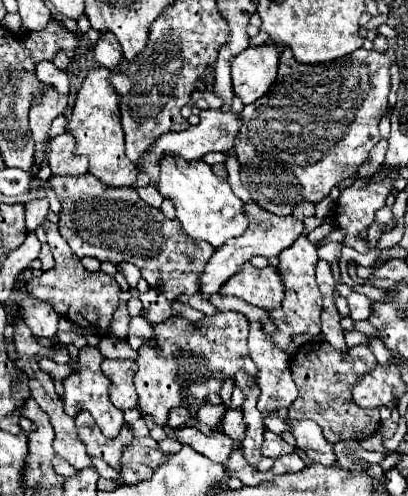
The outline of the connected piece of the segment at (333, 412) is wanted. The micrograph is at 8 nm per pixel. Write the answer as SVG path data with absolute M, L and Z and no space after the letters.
M317 343L303 347L295 353L291 359L291 373L293 381L299 389L299 397L295 403L289 407L289 419L291 421L301 421L301 419L311 419L315 421L327 441L337 443L343 439L367 439L373 433L377 433L381 419L377 409L361 409L351 401L351 385L357 381L359 375L367 373L377 365L375 355L367 345L355 345L347 351L337 351L329 343Z

